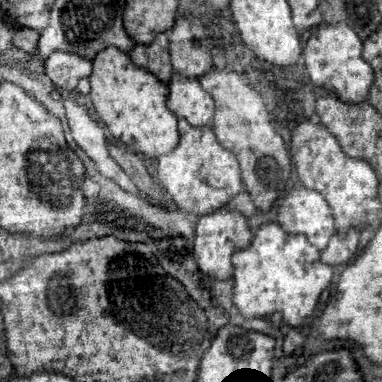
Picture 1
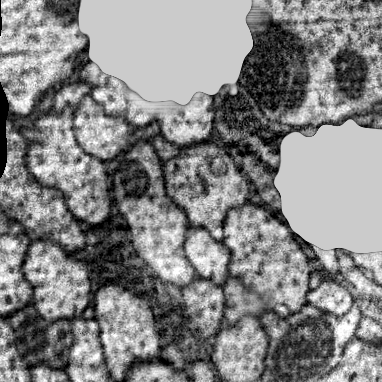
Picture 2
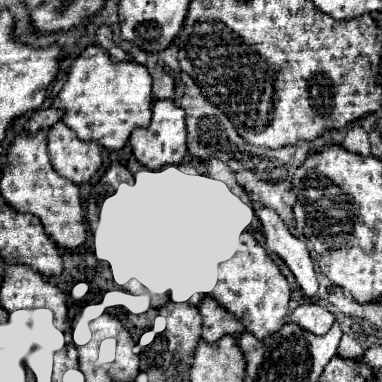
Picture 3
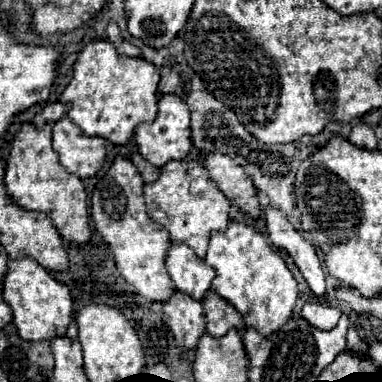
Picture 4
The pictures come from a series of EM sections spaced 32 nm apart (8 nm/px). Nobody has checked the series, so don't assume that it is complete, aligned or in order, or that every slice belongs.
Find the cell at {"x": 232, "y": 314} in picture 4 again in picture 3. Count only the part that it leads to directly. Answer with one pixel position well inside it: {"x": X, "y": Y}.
{"x": 217, "y": 322}

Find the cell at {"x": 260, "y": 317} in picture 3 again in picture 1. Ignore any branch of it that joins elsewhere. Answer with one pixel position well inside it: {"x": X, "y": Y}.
{"x": 131, "y": 101}

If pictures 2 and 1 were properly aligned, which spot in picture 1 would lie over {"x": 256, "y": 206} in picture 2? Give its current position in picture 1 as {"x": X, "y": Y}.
{"x": 147, "y": 155}

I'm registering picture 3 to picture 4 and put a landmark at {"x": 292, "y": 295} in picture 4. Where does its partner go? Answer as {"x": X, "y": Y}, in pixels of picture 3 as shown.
{"x": 286, "y": 298}

